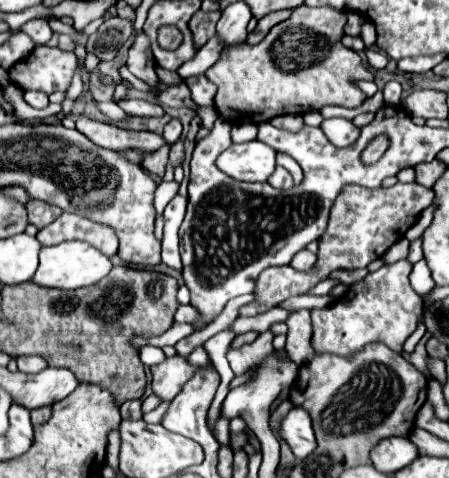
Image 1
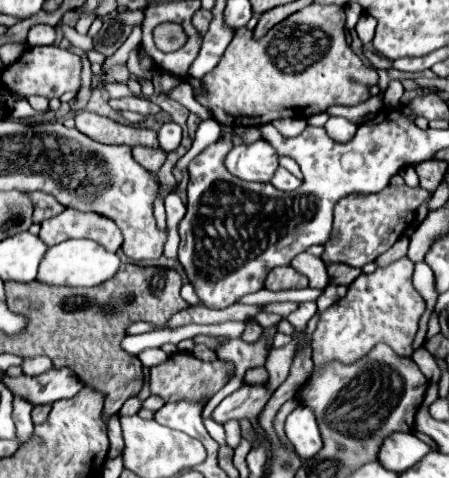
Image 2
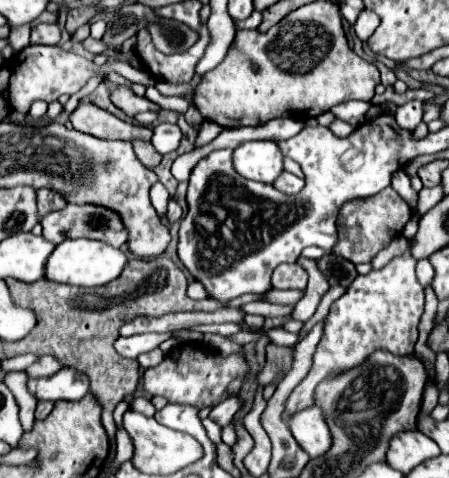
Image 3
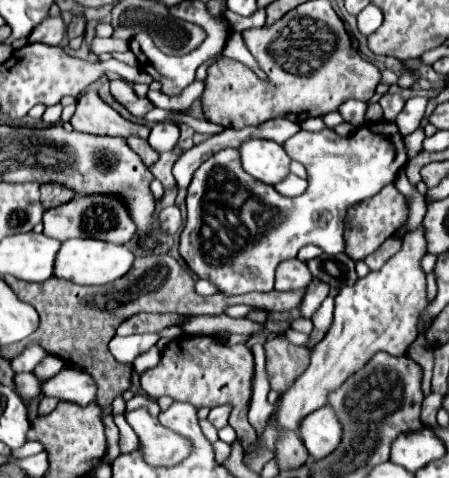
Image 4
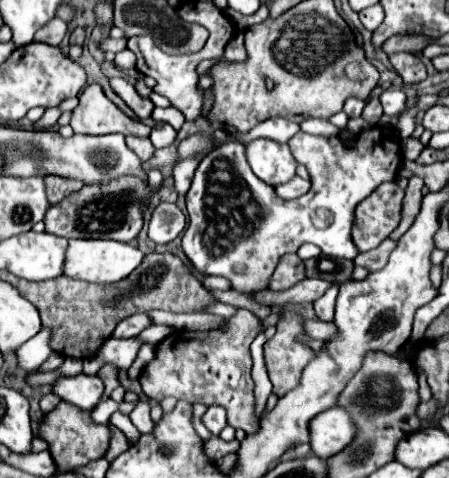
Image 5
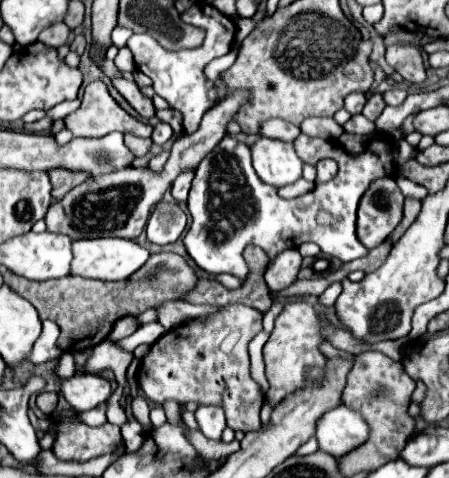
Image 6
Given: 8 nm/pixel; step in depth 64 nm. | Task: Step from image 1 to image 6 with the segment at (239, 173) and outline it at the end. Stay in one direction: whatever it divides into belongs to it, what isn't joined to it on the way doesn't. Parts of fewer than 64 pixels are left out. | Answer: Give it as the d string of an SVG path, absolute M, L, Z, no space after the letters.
M262 138L252 146L252 164L254 164L254 170L260 176L260 180L274 188L282 188L282 186L292 184L298 178L302 178L302 166L304 166L304 162L296 154L292 142L274 140L274 138Z

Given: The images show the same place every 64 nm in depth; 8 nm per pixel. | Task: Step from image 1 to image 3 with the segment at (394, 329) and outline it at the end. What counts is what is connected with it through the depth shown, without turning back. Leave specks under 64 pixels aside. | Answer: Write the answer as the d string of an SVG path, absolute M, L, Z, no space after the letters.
M410 238L408 242L410 248L404 254L392 258L376 272L358 276L330 306L324 336L314 352L314 364L306 378L288 396L286 410L282 414L284 422L288 422L296 412L314 406L314 394L320 382L360 366L378 348L384 348L396 356L408 356L414 352L414 344L418 340L418 322L424 312L424 286L416 278L416 258L412 256L412 246L416 240Z

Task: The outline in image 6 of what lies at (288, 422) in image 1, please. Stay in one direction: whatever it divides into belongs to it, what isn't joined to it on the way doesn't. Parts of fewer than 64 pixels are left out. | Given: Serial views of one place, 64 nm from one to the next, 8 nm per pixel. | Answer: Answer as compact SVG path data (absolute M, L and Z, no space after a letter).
M340 404L332 412L326 412L316 424L316 438L320 450L340 458L362 446L368 440L368 424L360 412Z

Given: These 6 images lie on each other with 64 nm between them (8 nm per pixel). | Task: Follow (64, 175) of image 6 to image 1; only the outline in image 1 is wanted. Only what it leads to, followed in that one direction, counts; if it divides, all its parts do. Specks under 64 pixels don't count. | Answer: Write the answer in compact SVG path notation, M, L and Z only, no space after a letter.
M30 198L28 204L26 204L26 208L28 208L30 224L34 224L38 230L44 228L46 224L50 224L52 220L56 220L62 214L58 206L42 202L42 200L36 200L36 198Z

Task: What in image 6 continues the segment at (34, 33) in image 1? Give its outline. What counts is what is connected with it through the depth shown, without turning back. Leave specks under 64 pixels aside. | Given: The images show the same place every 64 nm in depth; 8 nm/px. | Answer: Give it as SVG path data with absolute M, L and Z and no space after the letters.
M60 22L60 24L52 24L52 28L46 28L40 34L40 42L50 46L50 48L60 48L68 42L68 36L70 36L68 26L64 22Z

